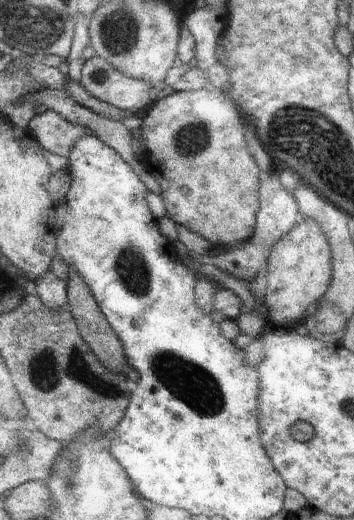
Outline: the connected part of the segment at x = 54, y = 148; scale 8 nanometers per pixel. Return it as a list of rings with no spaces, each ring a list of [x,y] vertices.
[[[49,109],[43,114],[36,114],[30,120],[28,132],[45,150],[63,158],[69,156],[76,141],[91,133],[89,129],[70,124]]]

